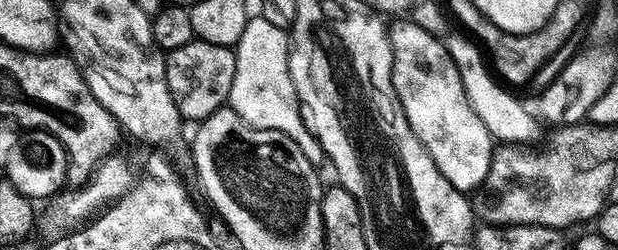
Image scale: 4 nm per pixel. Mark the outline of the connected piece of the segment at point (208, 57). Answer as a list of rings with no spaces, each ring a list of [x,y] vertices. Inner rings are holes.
[[[191,40],[188,44],[184,44],[184,48],[176,48],[166,54],[166,79],[168,80],[170,95],[176,104],[176,108],[182,113],[183,119],[186,120],[190,120],[190,118],[201,120],[208,117],[212,112],[223,109],[230,97],[232,80],[235,76],[236,56],[234,50],[229,46]]]

